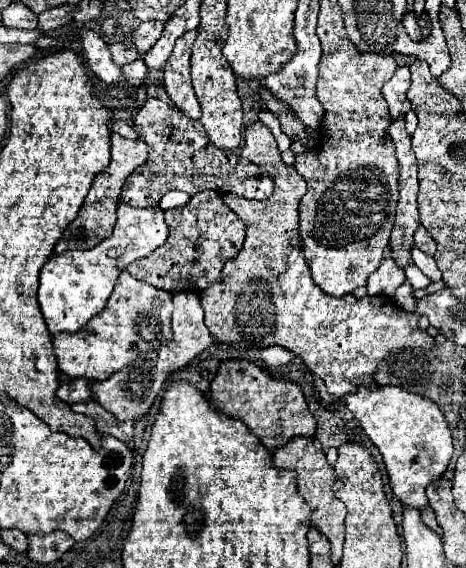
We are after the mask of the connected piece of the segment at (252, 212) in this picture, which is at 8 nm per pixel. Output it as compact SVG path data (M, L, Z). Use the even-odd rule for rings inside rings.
M260 122L246 126L246 144L242 148L242 156L254 162L256 166L268 168L272 172L270 178L274 178L274 192L266 200L246 200L236 194L222 196L226 206L230 206L230 210L234 210L244 220L246 240L244 248L224 264L222 280L210 284L206 290L198 294L202 308L206 312L206 326L212 338L218 344L230 344L230 346L240 344L242 348L268 348L268 346L286 348L294 356L300 356L302 362L324 380L328 392L336 400L354 392L360 384L376 390L378 384L374 382L374 372L392 350L416 348L416 346L426 350L434 348L434 338L430 338L426 332L418 328L418 318L402 310L400 306L394 306L390 298L382 296L356 298L352 294L344 298L330 298L320 288L316 288L308 264L304 260L298 236L298 202L306 194L304 178L292 166L286 166L282 162L282 156L276 150L274 136Z

